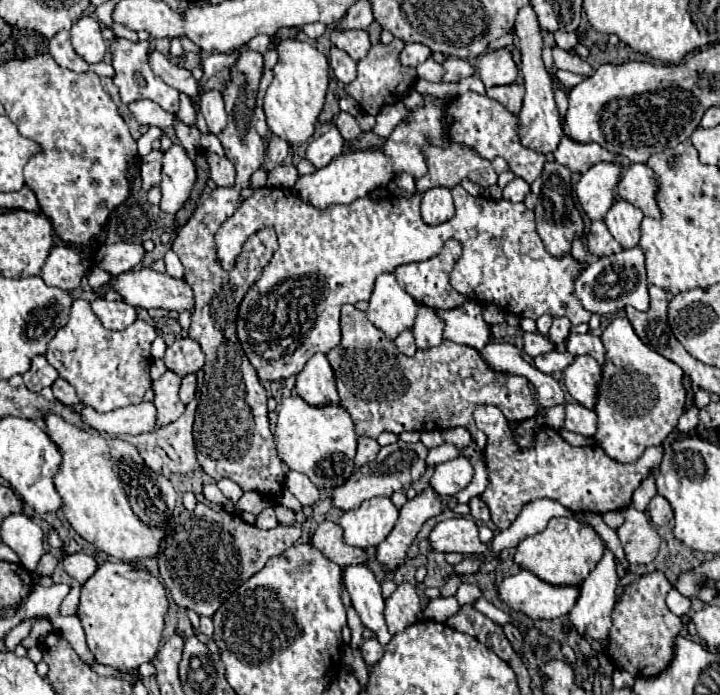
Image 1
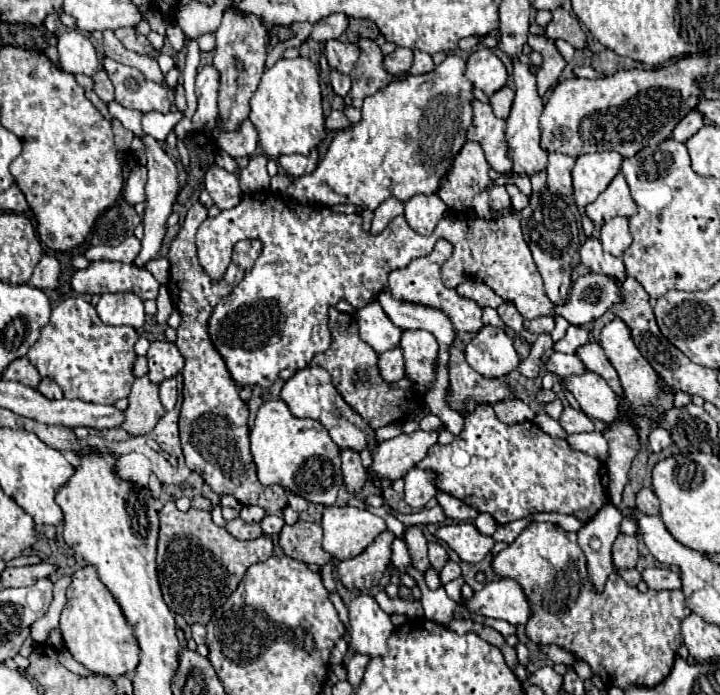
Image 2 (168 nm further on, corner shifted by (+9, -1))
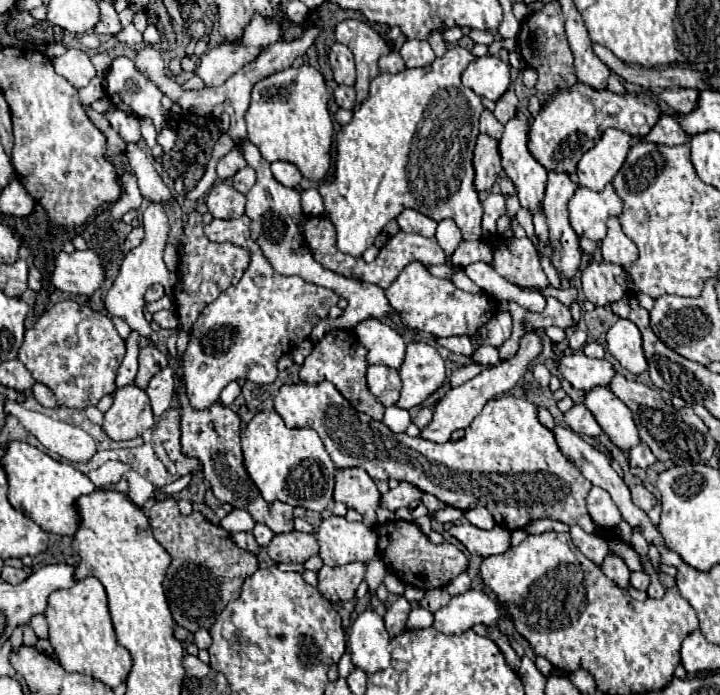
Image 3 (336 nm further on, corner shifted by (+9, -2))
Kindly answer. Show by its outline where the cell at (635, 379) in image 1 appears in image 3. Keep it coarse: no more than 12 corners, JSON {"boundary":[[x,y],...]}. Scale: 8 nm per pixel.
{"boundary":[[631,320],[607,332],[607,348],[631,374],[647,370],[641,332]]}

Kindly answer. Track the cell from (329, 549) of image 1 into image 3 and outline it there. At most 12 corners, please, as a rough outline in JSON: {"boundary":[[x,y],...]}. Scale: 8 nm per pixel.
{"boundary":[[305,532],[275,534],[267,546],[273,562],[299,562],[317,554]]}

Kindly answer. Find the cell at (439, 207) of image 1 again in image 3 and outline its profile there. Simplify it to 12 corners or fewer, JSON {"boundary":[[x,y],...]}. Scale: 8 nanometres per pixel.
{"boundary":[[403,210],[397,224],[403,232],[435,236],[437,222],[417,210]]}

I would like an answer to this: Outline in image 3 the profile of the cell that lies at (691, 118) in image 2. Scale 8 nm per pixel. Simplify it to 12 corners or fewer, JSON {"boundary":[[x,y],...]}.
{"boundary":[[661,116],[645,136],[653,144],[685,144],[689,136],[673,116]]}

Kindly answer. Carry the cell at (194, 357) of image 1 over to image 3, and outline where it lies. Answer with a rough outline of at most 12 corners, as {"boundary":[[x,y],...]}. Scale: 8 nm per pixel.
{"boundary":[[153,344],[139,352],[135,386],[149,380],[167,366],[167,356]]}

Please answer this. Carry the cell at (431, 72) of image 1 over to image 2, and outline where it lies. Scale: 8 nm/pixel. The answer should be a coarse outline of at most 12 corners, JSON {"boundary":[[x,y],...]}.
{"boundary":[[415,51],[409,75],[433,71],[431,55]]}

